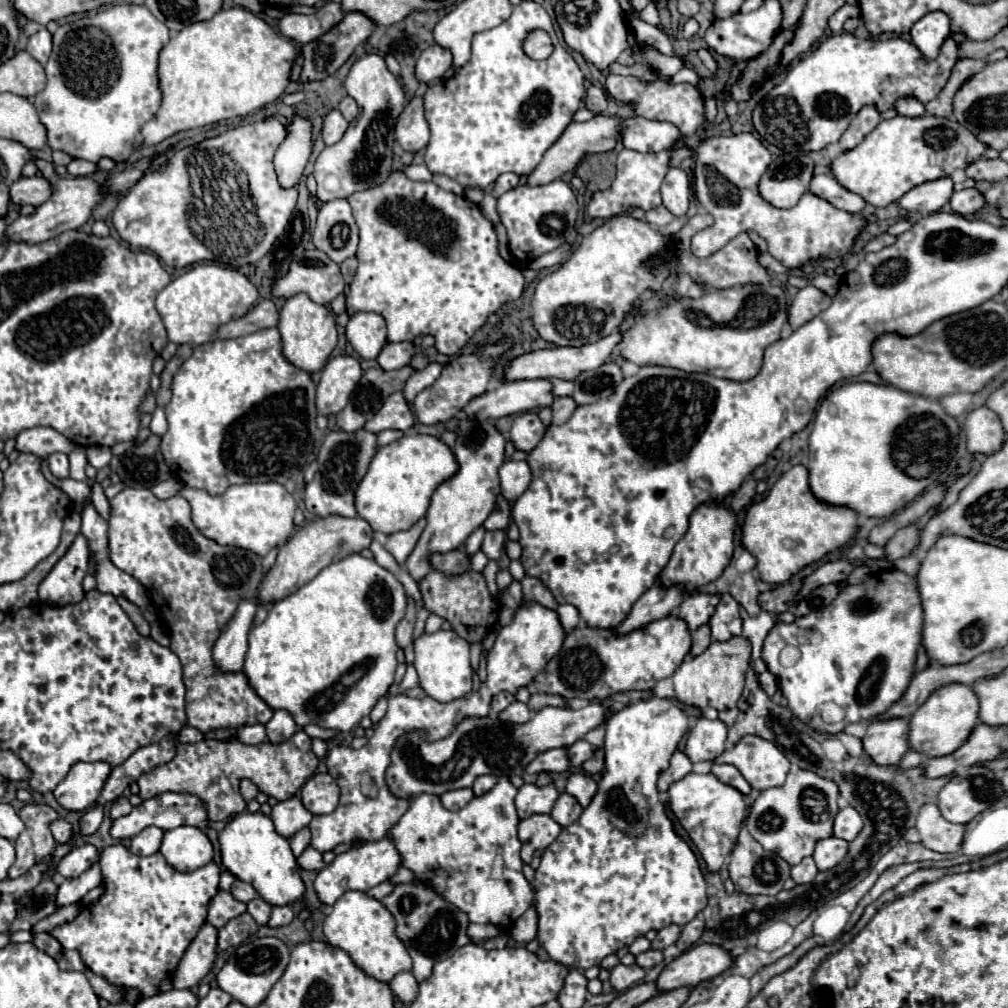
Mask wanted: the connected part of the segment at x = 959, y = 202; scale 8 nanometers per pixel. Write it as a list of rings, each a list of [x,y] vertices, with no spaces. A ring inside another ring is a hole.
[[[962,189],[950,197],[950,207],[958,215],[980,213],[984,209],[984,205],[986,205],[986,199],[976,189]]]

